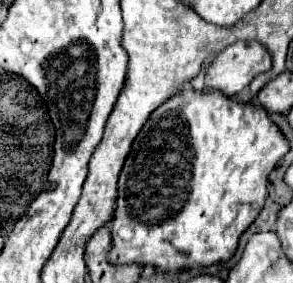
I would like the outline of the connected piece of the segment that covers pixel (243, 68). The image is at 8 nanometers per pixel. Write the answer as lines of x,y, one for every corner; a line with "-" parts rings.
235,43
223,49
205,71
205,91
221,91
227,97
239,95
257,75
273,67
273,57
263,45

